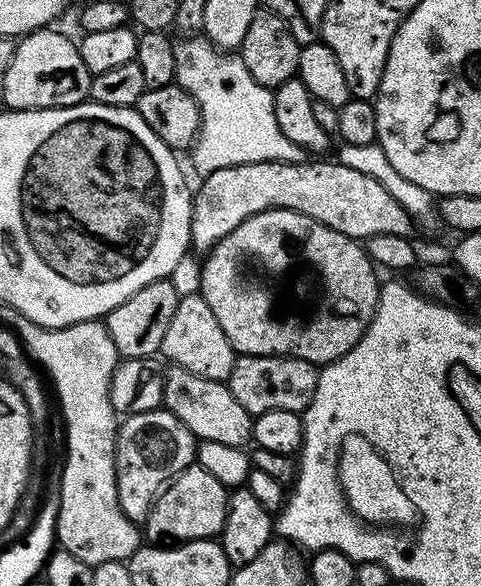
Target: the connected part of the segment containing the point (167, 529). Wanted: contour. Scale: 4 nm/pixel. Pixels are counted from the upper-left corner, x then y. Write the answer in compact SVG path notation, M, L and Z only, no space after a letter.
M191 465L184 468L178 476L170 480L162 488L161 495L155 499L150 507L150 512L144 524L144 535L151 544L158 545L163 541L189 541L191 539L214 539L221 536L222 526L226 520L226 500L228 489L212 477L212 473L207 473L204 468Z

